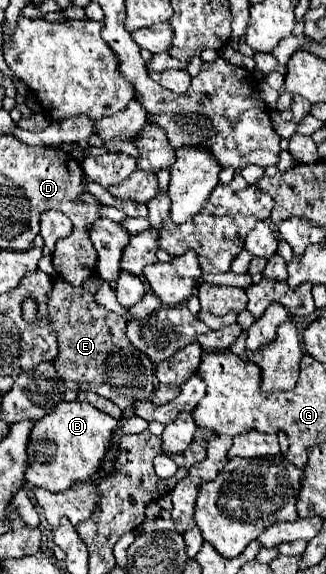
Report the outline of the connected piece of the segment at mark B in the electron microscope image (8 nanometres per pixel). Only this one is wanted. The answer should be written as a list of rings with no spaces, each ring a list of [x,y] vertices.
[[[60,401],[48,415],[34,421],[28,439],[28,465],[24,479],[32,487],[44,487],[48,491],[64,491],[76,481],[92,481],[100,469],[102,457],[108,451],[112,431],[118,427],[118,419],[98,411],[90,403]]]

